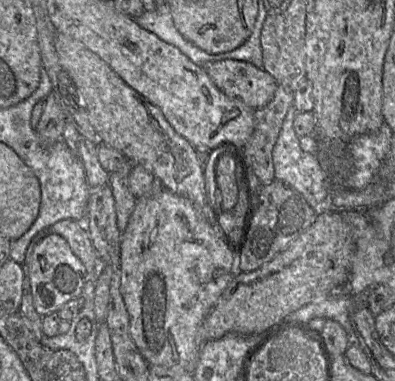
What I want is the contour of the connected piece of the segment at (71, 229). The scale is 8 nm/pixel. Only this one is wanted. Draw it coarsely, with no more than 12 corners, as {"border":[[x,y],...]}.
{"border":[[62,219],[48,227],[62,236],[96,282],[97,253],[84,222]]}

